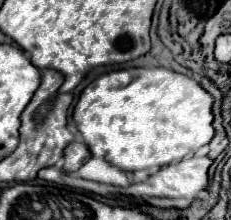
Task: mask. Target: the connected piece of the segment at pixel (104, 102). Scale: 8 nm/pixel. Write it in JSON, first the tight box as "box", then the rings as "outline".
{"box":[73,68,215,172],"outline":[[[125,68],[101,74],[85,88],[73,108],[73,120],[93,156],[107,160],[111,166],[135,172],[141,168],[167,166],[171,162],[183,160],[185,156],[193,156],[201,146],[209,144],[215,136],[211,126],[211,106],[211,94],[185,74],[163,68]]]}

